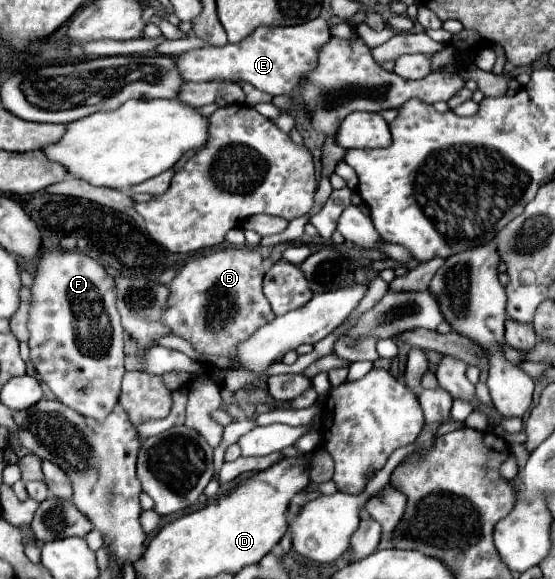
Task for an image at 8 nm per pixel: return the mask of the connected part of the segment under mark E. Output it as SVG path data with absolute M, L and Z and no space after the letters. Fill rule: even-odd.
M317 17L309 23L289 25L289 27L257 27L249 37L239 43L227 43L225 47L203 47L175 55L177 67L185 81L231 81L231 83L251 83L259 91L269 95L293 93L305 73L317 67L317 53L331 39L329 25Z

